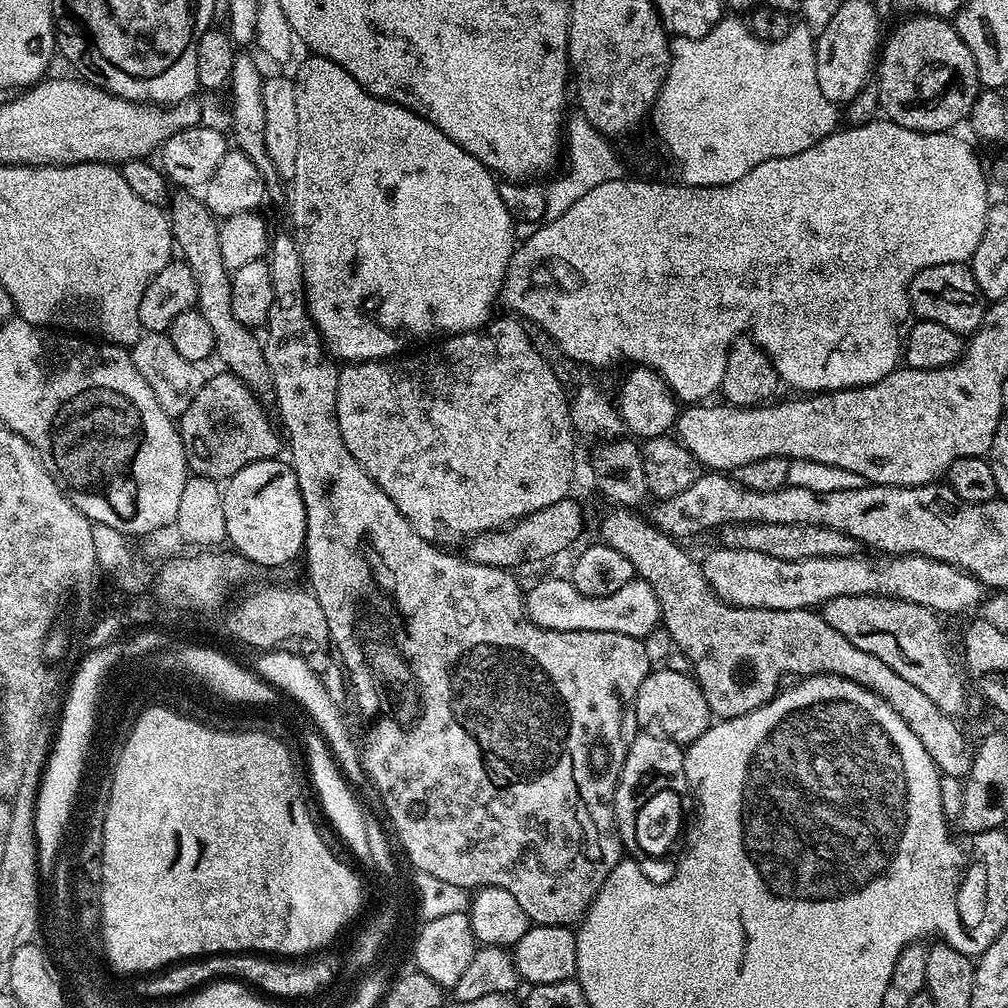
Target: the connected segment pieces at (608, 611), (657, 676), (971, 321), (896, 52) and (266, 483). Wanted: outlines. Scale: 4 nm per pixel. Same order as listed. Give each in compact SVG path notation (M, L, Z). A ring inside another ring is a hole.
M571 579L540 580L532 589L524 592L524 611L529 620L546 630L602 630L614 634L645 638L661 627L660 599L646 580L626 582L622 590L605 596L587 596L572 585Z
M667 666L657 667L638 686L636 723L641 729L651 730L670 738L675 744L687 746L700 737L713 723L714 717L702 694L700 683L687 671L679 672Z
M967 263L939 264L924 268L908 287L908 306L913 317L938 322L946 326L946 330L954 330L961 334L971 334L984 321L986 301L982 290L978 290L978 282L974 282L974 274Z
M908 14L904 21L893 30L887 33L886 39L882 44L882 51L878 56L878 76L880 72L880 84L878 83L878 104L882 109L883 115L887 119L892 120L898 126L906 126L906 130L914 130L915 132L946 132L955 129L955 124L960 124L969 119L972 115L972 107L977 96L982 91L980 83L980 75L976 69L974 62L974 54L970 54L970 50L966 46L966 42L962 42L962 38L956 33L955 23L949 22L947 19L939 16L926 16L923 14Z
M283 459L259 460L234 474L231 480L223 485L224 513L226 514L227 543L249 565L261 564L264 568L280 568L292 559L299 557L304 551L306 538L306 510L302 506L302 494L298 490L298 478L294 474L291 463Z

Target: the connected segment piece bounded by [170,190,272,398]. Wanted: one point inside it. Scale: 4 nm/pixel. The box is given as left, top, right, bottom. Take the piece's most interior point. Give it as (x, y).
(195, 231)

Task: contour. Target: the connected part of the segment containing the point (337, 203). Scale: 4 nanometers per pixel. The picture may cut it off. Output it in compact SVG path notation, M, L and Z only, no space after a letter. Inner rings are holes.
M315 54L309 57L309 60L301 62L300 69L294 75L294 102L298 109L298 163L294 166L294 178L290 182L292 193L288 196L288 208L292 211L291 227L302 254L308 313L312 315L324 347L340 362L383 360L395 357L401 350L411 349L408 347L419 340L458 336L462 332L475 332L477 328L483 328L493 319L492 307L501 299L504 275L518 243L517 237L512 237L514 221L506 210L506 202L502 202L497 177L485 164L478 162L474 154L462 150L458 142L446 138L446 134L442 134L442 130L438 130L438 126L426 118L391 104L389 100L372 96L342 66Z

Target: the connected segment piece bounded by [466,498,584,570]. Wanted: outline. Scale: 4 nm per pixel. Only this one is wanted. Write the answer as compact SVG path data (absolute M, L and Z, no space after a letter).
M569 498L562 502L554 502L554 506L546 506L546 510L538 510L529 516L523 516L515 524L501 528L498 532L483 532L467 541L467 559L482 566L507 568L516 570L519 564L527 560L548 560L559 552L564 552L580 536L584 528L584 512Z

